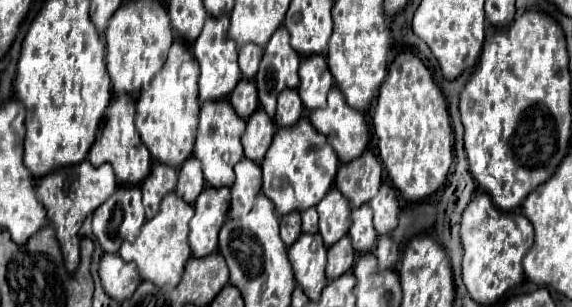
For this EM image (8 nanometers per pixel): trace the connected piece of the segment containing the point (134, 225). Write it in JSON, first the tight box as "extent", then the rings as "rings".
{"extent":[92,185,146,253],"rings":[[[120,185],[92,213],[92,231],[104,251],[116,253],[122,239],[134,239],[146,221],[142,193],[136,185]]]}

